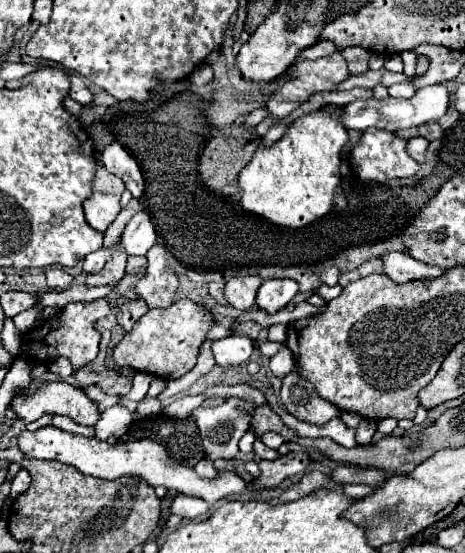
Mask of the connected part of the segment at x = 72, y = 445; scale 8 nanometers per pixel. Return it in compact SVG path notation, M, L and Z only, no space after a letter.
M54 426L40 428L36 432L24 430L18 436L18 448L28 460L60 460L64 464L76 466L80 472L104 478L104 480L116 480L120 476L138 476L140 480L148 482L148 486L164 486L170 492L180 492L186 496L196 496L208 502L210 506L216 504L216 500L226 498L230 494L242 494L250 484L246 484L244 478L240 478L234 472L218 472L216 478L200 478L194 468L172 464L168 460L168 454L162 446L154 446L152 440L132 440L132 442L116 442L108 444L96 438L80 438L76 434L68 434L64 430L58 430Z

